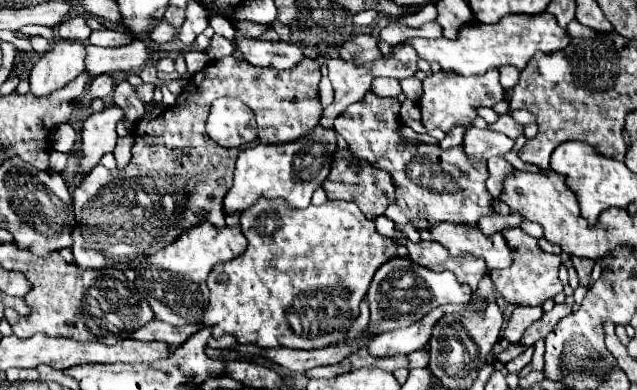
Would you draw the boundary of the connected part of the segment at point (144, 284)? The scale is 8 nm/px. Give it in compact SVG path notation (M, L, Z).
M198 223L182 235L148 257L138 269L136 269L136 289L148 299L152 311L160 321L166 321L170 325L200 325L206 305L208 305L208 289L206 289L206 277L212 271L216 263L230 261L236 255L240 255L246 249L246 239L238 225L234 227L216 227L212 223Z

